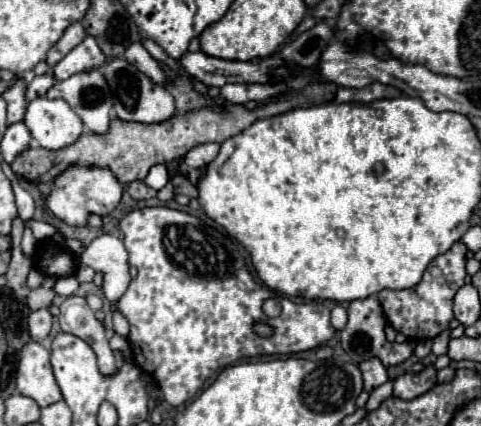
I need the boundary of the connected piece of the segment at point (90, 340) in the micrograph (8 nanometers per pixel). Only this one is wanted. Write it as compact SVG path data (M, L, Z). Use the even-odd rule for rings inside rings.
M69 296L63 300L59 310L61 310L59 316L61 330L85 340L97 354L99 370L103 374L113 374L117 368L113 350L109 346L109 340L105 338L103 324L95 318L95 312L89 308L87 300L83 296Z

